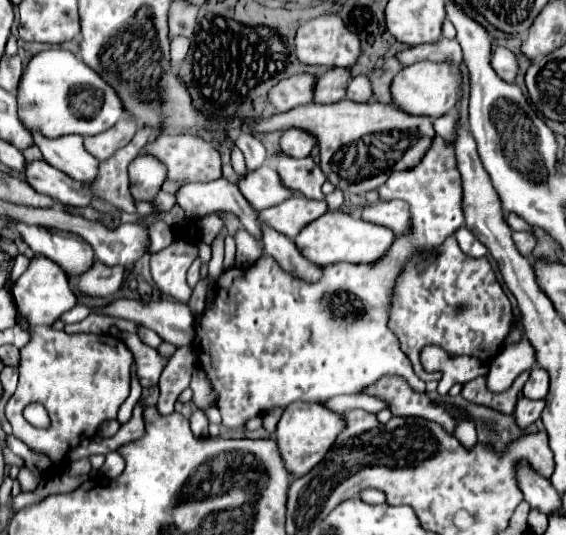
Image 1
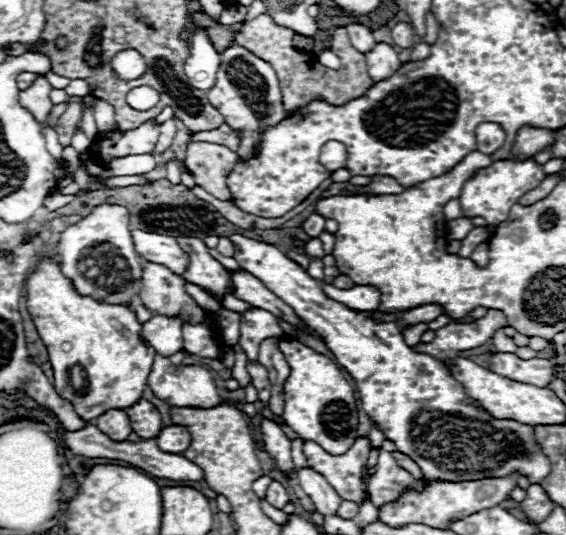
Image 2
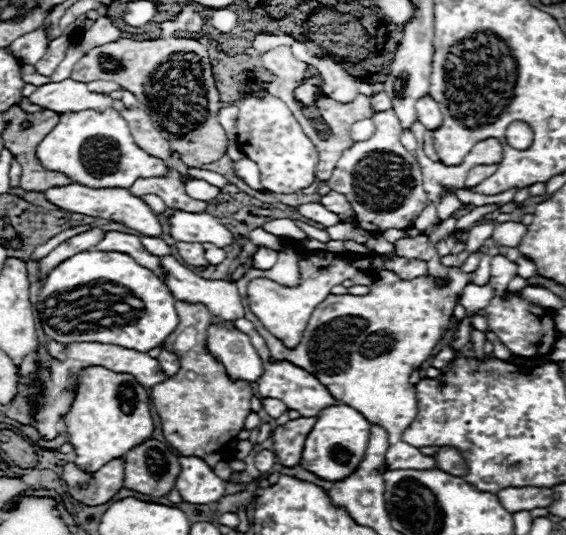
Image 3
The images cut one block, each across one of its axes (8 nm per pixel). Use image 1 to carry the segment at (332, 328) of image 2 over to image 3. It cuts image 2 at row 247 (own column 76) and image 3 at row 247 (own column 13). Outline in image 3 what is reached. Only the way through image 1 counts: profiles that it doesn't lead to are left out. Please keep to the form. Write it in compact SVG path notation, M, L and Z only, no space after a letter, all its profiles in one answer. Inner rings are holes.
M174 210L168 218L170 224L170 236L176 242L210 242L214 246L230 246L232 244L232 232L218 222L218 218L210 214L192 214Z

